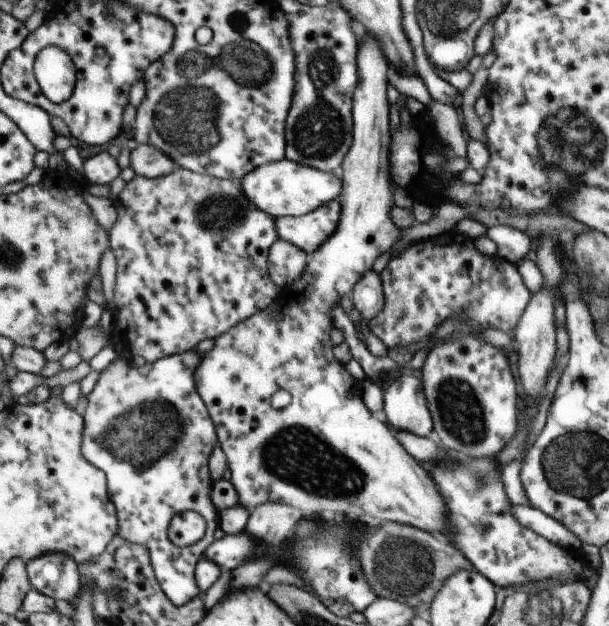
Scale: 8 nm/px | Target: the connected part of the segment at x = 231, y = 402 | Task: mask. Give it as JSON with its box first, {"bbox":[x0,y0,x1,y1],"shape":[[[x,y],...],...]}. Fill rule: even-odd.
{"bbox":[195,35,453,545],"shape":[[[366,35],[363,43],[359,44],[357,67],[359,74],[358,86],[353,92],[353,141],[350,145],[350,150],[343,158],[343,163],[340,166],[340,174],[342,177],[343,187],[338,196],[341,204],[341,217],[336,229],[336,232],[326,239],[309,257],[307,267],[302,273],[301,280],[292,285],[288,285],[280,289],[280,294],[276,297],[274,302],[270,303],[264,310],[258,311],[244,322],[239,322],[234,325],[232,329],[225,332],[215,339],[215,346],[202,355],[201,363],[195,370],[195,381],[197,382],[197,391],[206,403],[209,415],[213,420],[219,447],[224,451],[228,461],[227,477],[234,485],[239,496],[239,504],[245,506],[252,512],[259,504],[264,502],[286,503],[290,506],[298,508],[302,516],[322,516],[322,515],[336,515],[346,516],[350,519],[356,519],[362,523],[366,520],[372,520],[376,524],[383,524],[386,521],[395,522],[403,525],[410,525],[417,529],[434,533],[439,538],[446,538],[449,543],[453,545],[453,534],[451,533],[451,522],[447,517],[447,506],[445,500],[437,489],[437,484],[427,471],[425,466],[420,464],[397,439],[396,432],[390,428],[385,420],[378,419],[373,415],[368,408],[366,408],[363,401],[363,385],[356,380],[348,371],[345,365],[338,362],[334,356],[332,341],[330,341],[330,330],[333,328],[333,322],[330,318],[330,311],[334,305],[338,305],[340,298],[343,295],[348,295],[348,292],[353,290],[354,285],[358,279],[372,269],[372,264],[378,256],[389,252],[393,245],[400,239],[402,229],[394,224],[391,217],[392,194],[394,184],[391,181],[390,161],[388,160],[388,152],[390,152],[390,124],[388,124],[388,100],[386,100],[386,90],[388,90],[388,62],[382,54],[382,49],[378,42],[374,42],[374,37]],[[278,390],[286,390],[292,396],[292,400],[288,406],[282,410],[274,409],[270,398],[278,392]]]}

